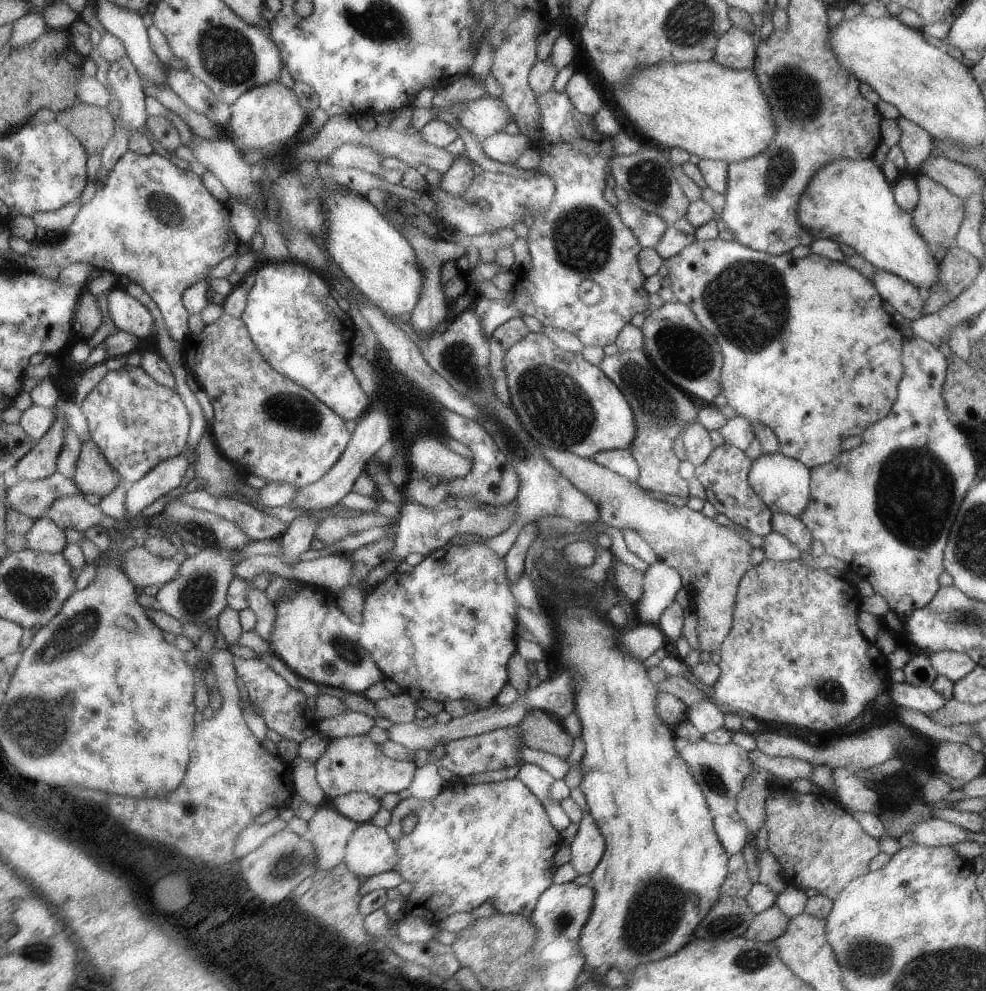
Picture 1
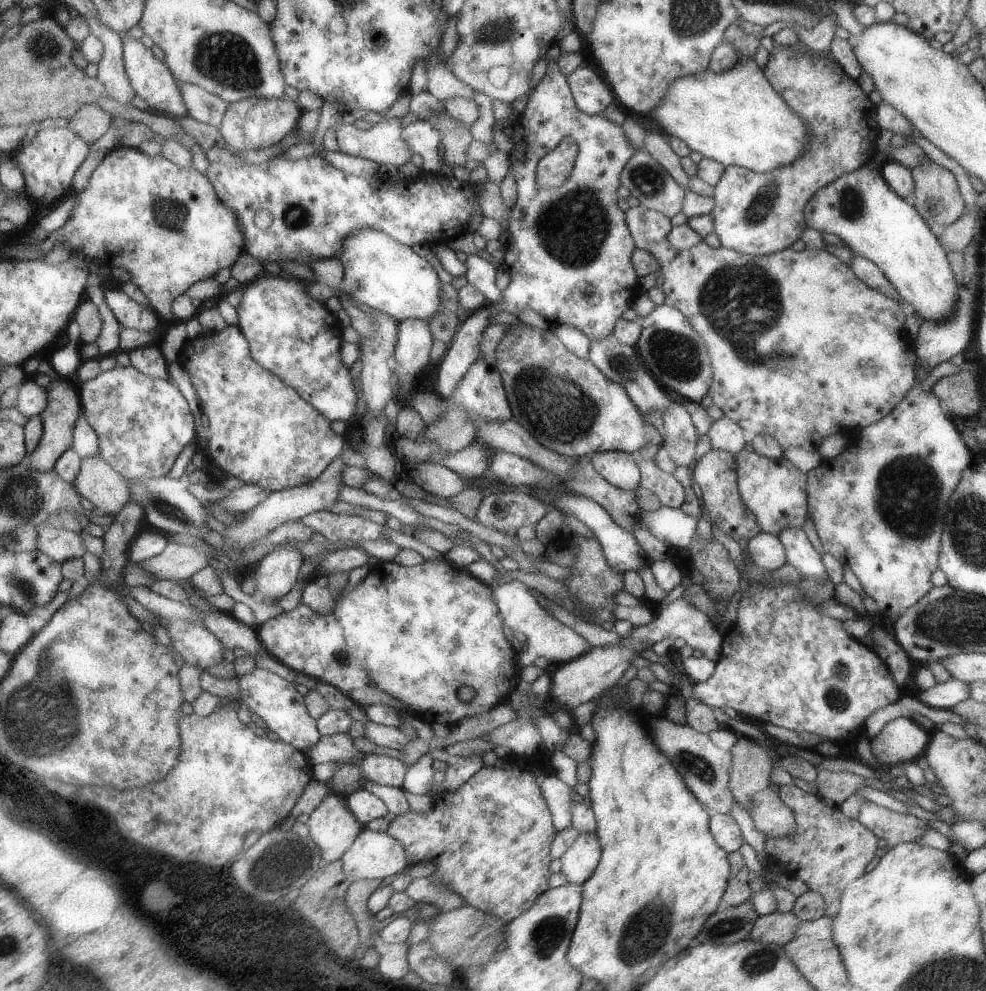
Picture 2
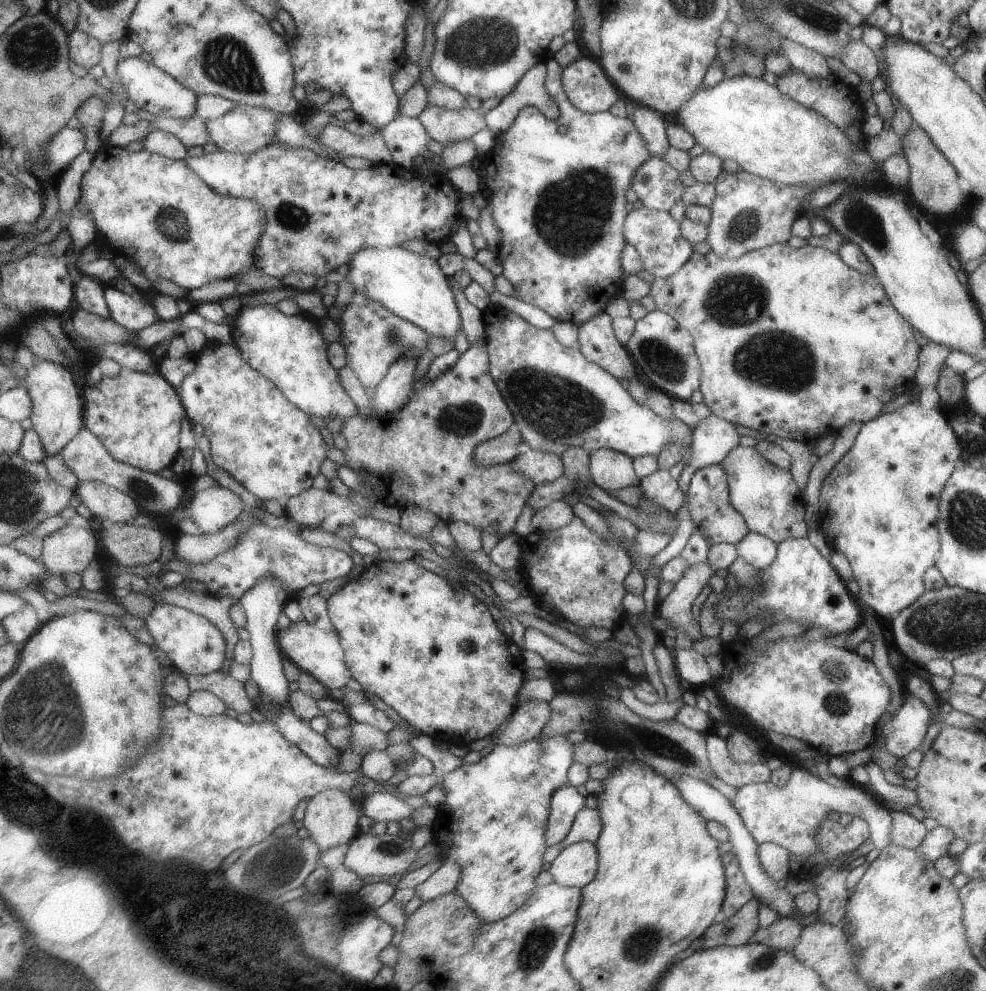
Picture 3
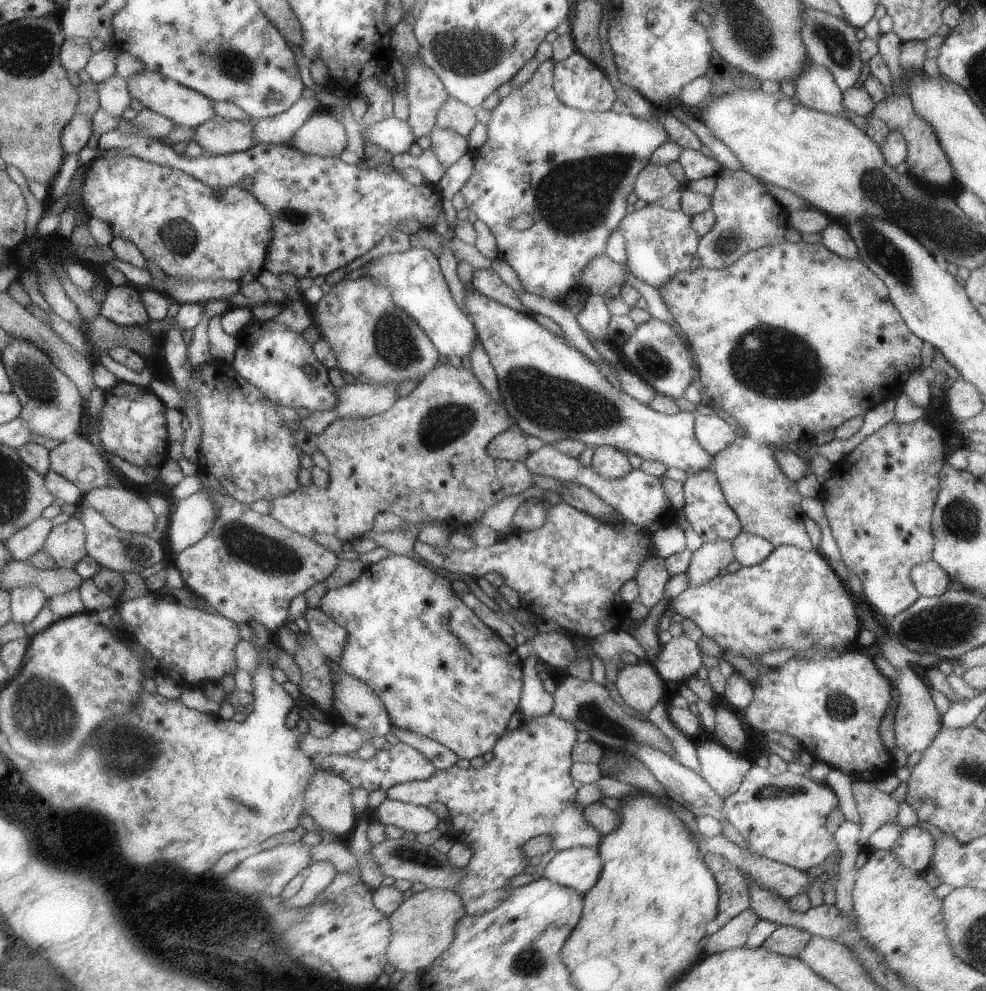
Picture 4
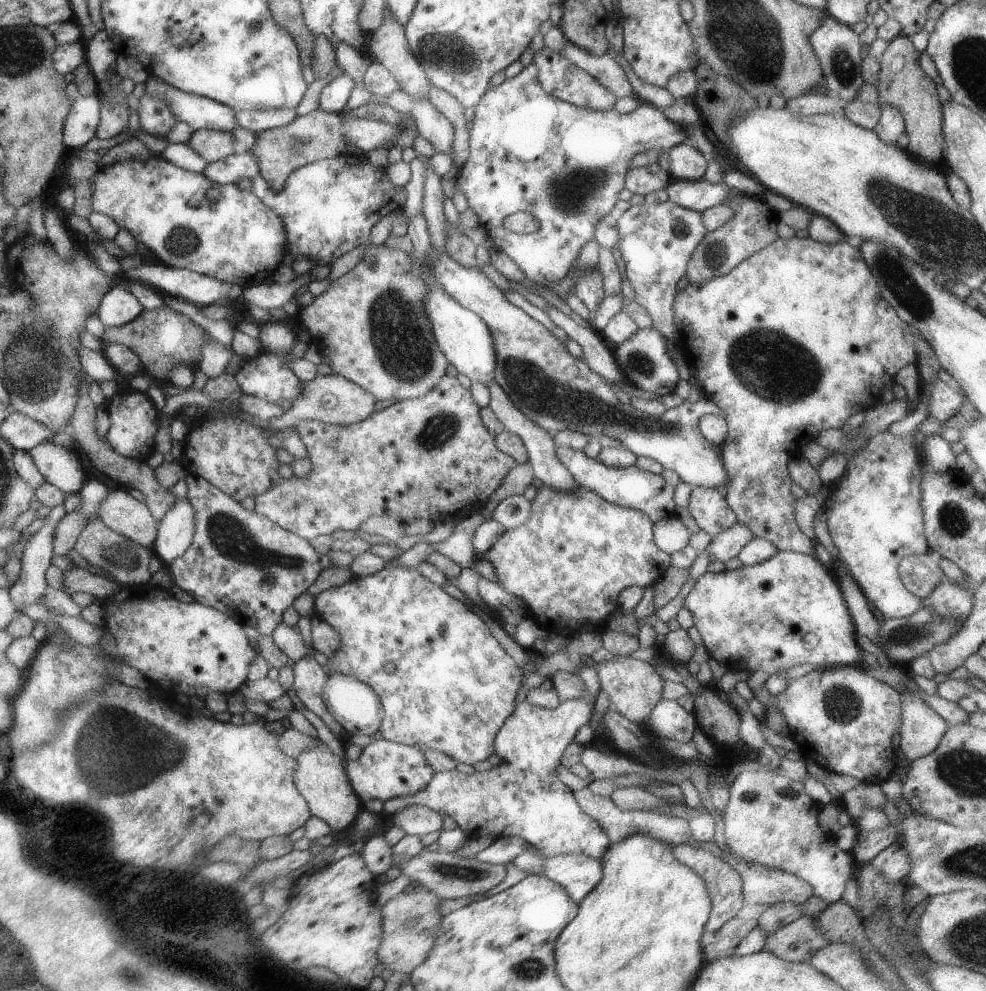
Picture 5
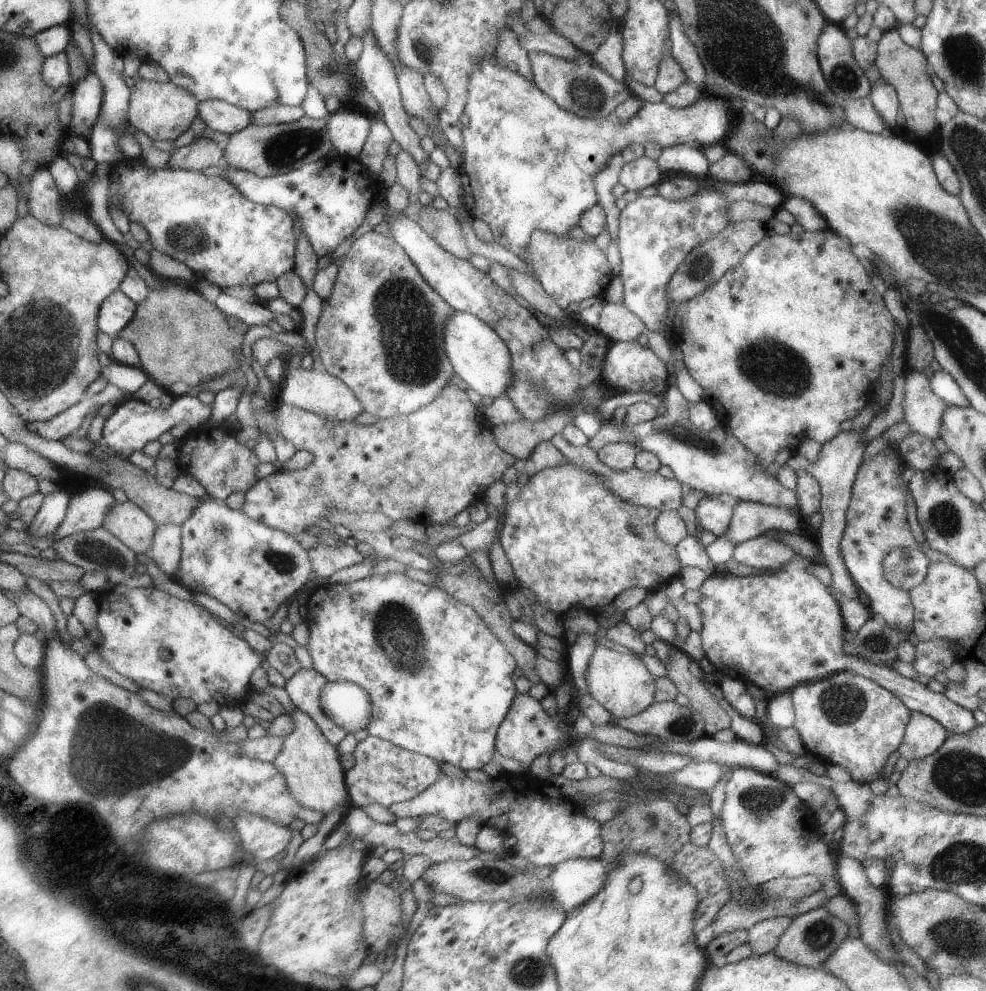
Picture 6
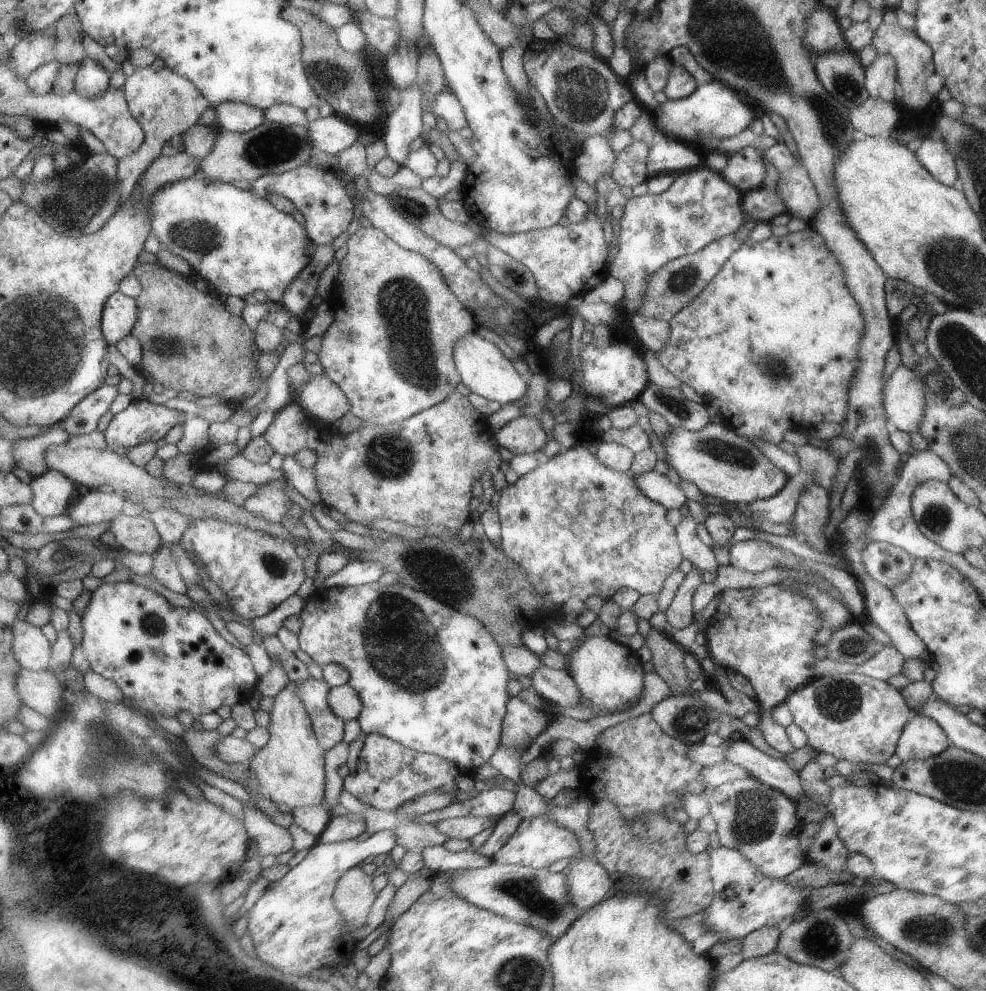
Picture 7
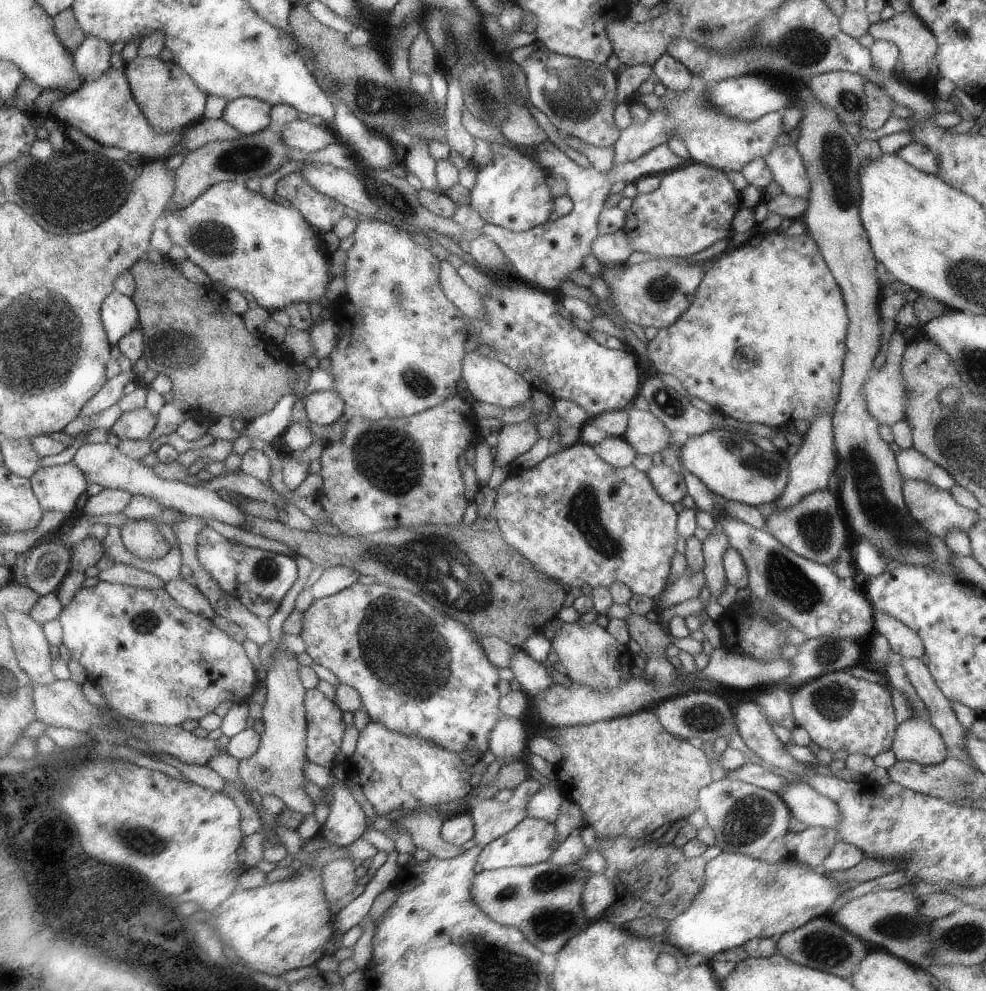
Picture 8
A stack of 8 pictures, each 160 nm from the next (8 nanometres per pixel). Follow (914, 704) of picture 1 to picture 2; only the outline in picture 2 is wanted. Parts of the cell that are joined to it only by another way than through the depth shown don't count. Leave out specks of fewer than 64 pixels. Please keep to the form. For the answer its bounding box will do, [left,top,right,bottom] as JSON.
[917,677,969,709]

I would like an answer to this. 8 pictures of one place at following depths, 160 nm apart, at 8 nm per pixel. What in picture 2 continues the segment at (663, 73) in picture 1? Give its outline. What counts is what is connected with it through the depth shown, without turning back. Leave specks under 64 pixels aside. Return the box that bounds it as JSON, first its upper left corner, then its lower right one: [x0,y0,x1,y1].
[651,55,807,173]

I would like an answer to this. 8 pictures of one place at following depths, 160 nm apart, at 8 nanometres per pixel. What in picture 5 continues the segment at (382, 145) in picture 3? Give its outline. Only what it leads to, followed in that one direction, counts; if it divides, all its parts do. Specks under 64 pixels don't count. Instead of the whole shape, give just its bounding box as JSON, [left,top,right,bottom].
[253,110,346,190]

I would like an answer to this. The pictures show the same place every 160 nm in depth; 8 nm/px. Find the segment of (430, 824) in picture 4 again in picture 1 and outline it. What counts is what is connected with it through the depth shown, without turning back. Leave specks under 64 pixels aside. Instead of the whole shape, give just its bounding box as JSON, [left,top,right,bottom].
[332,792,382,824]

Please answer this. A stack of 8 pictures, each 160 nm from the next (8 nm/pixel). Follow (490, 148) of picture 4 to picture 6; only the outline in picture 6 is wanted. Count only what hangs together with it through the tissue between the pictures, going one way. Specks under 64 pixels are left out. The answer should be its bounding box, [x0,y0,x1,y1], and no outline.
[460,54,736,261]

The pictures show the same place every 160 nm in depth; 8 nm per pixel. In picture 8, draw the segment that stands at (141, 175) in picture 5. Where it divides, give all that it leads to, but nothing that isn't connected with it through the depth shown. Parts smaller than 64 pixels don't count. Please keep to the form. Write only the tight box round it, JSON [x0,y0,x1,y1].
[164,181,337,312]

